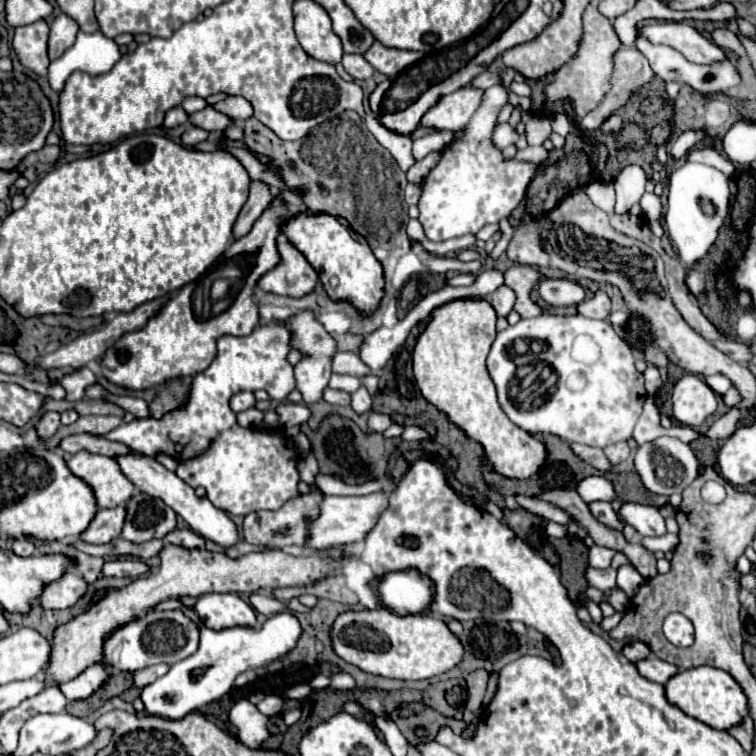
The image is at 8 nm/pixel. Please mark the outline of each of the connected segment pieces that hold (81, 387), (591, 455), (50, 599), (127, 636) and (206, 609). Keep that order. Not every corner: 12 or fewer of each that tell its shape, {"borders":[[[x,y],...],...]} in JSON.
{"borders":[[[91,368],[63,376],[67,400],[83,400],[97,378]],[[569,444],[571,450],[593,468],[607,472],[611,462],[601,448]],[[75,568],[43,586],[43,608],[69,608],[87,582]],[[181,610],[147,612],[103,638],[101,664],[135,672],[199,646]],[[203,594],[195,604],[211,630],[257,626],[237,594]]]}

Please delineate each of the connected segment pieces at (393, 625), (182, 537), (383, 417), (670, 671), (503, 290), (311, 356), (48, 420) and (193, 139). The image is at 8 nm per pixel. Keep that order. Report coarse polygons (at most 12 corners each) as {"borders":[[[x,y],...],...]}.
{"borders":[[[341,612],[333,652],[369,674],[425,680],[457,666],[429,614]],[[189,528],[167,536],[179,536],[179,546],[205,548],[205,540]],[[372,412],[369,428],[380,433],[394,422],[390,415]],[[655,654],[635,662],[639,674],[665,684],[677,666]],[[499,286],[489,302],[497,316],[513,310],[515,294],[507,286]],[[311,310],[283,320],[303,402],[319,402],[337,342]],[[45,412],[39,418],[37,432],[49,438],[61,426],[59,412]],[[189,126],[181,140],[185,146],[197,146],[207,140],[209,132]]]}

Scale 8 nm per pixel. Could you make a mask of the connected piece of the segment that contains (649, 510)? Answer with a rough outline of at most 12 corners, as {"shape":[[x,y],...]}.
{"shape":[[623,502],[619,516],[641,536],[663,536],[655,506]]}

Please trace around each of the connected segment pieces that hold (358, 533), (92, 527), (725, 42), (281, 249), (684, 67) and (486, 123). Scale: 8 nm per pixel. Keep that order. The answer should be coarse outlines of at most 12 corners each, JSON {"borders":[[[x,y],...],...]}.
{"borders":[[[385,492],[325,496],[307,548],[363,542],[385,512]],[[125,508],[97,510],[79,536],[105,544],[121,534]],[[727,28],[713,30],[713,42],[719,48],[745,56],[739,38]],[[283,234],[279,264],[257,286],[283,296],[305,296],[317,272]],[[637,38],[637,50],[665,84],[703,96],[741,82],[735,62],[693,64],[671,46]],[[479,106],[427,174],[429,240],[477,234],[525,198],[537,166],[505,162]]]}

